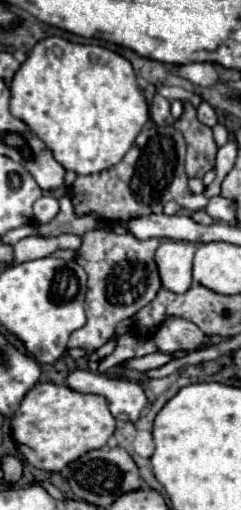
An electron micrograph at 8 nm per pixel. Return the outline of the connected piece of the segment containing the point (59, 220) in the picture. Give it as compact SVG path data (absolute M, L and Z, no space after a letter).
M68 197L60 199L60 213L50 221L50 223L38 223L38 235L48 239L48 237L58 237L62 233L74 233L74 235L84 235L86 231L94 231L100 225L108 221L98 219L98 215L82 215L78 217L74 213L72 201Z

